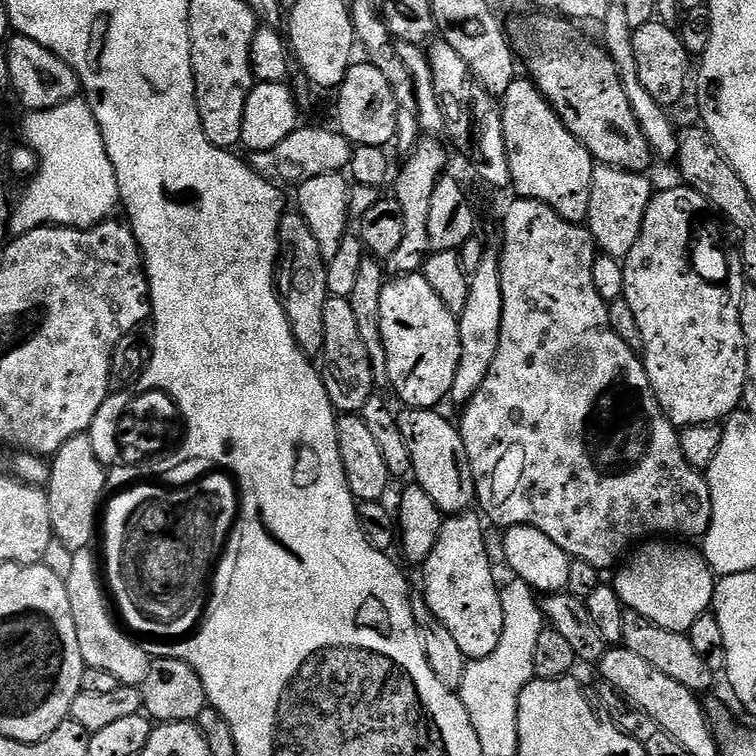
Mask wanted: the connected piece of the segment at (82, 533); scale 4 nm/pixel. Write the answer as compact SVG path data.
M87 434L70 438L70 442L66 442L51 457L46 491L52 535L73 553L83 548L92 548L92 539L95 536L97 539L102 505L106 500L104 492L108 488L108 473L106 465L98 462L98 454L94 454L94 446Z

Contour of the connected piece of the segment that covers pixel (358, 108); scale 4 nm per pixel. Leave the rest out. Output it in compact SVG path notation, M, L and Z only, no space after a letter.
M367 62L353 63L341 82L336 100L336 120L339 132L356 146L391 145L396 138L396 95L386 82L386 74Z

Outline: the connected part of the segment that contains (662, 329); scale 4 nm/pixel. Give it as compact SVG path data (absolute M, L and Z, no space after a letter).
M687 186L679 187L668 188L665 192L657 191L653 195L652 201L648 203L648 209L642 222L642 230L638 234L630 254L622 261L626 274L626 286L622 299L630 302L631 308L634 309L634 318L638 318L638 330L642 330L642 342L644 343L642 359L646 374L650 378L650 386L654 390L668 421L676 425L677 429L682 429L699 424L723 422L741 407L746 386L746 346L744 345L740 311L742 310L742 294L746 287L746 281L737 245L728 241L721 217L713 212L710 202L706 202L706 198L702 198L702 194L698 194Z

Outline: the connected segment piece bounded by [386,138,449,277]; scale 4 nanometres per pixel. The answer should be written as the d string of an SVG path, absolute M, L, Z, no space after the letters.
M421 138L414 146L414 150L403 157L404 165L400 168L400 173L395 173L396 192L394 198L398 206L402 206L402 242L386 258L386 268L393 277L411 276L419 273L424 266L424 259L428 257L430 251L430 241L428 238L428 222L430 220L430 206L434 190L440 177L445 175L448 164L449 149L439 144L436 138Z

